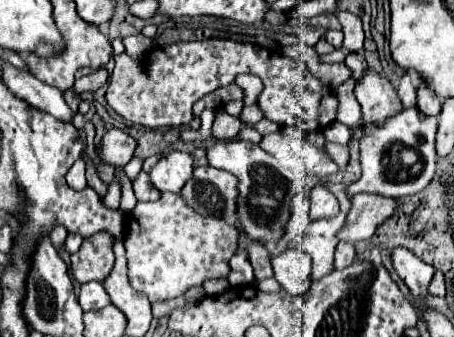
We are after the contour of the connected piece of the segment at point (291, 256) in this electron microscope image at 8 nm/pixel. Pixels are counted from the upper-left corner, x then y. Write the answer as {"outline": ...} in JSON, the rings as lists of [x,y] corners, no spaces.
{"outline":[[[291,248],[273,258],[273,278],[279,282],[281,290],[285,290],[291,296],[305,294],[305,290],[311,286],[311,258],[299,250]]]}

